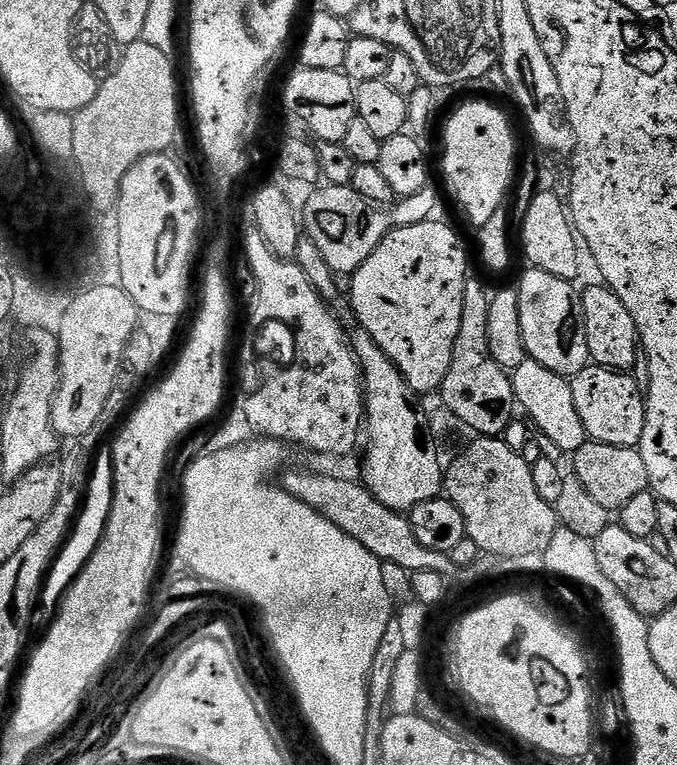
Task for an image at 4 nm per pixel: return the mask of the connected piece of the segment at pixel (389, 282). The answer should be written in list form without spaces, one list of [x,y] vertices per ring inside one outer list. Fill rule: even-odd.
[[[433,218],[421,224],[411,223],[392,229],[376,247],[374,254],[370,254],[370,258],[366,258],[366,262],[362,262],[362,266],[351,273],[353,290],[350,301],[356,311],[355,323],[365,328],[374,342],[378,342],[386,358],[398,366],[408,385],[417,394],[439,392],[446,378],[446,370],[450,370],[458,326],[462,326],[462,294],[470,278],[468,256],[455,230],[438,221]]]

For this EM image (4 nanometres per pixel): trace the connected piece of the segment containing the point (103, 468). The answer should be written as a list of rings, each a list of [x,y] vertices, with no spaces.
[[[104,448],[97,460],[94,472],[90,474],[86,495],[77,515],[75,524],[73,525],[69,538],[57,553],[56,559],[53,561],[52,567],[47,573],[45,582],[41,589],[40,606],[46,611],[53,613],[63,595],[71,587],[81,569],[96,550],[98,542],[101,540],[102,534],[105,532],[106,522],[109,520],[110,506],[113,498],[113,468],[112,468],[112,451]]]

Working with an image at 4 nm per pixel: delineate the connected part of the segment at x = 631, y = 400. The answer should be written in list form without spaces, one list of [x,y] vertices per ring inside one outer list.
[[[589,363],[577,376],[571,377],[570,383],[574,406],[578,409],[578,418],[582,418],[582,426],[589,440],[597,440],[606,446],[635,448],[639,445],[642,426],[646,426],[645,393],[640,390],[632,374]]]

